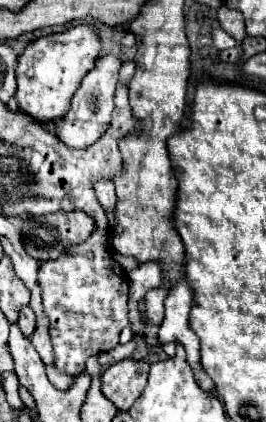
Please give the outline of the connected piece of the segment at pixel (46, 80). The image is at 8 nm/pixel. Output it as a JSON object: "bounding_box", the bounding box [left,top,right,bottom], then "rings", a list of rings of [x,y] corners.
{"bounding_box":[16,24,100,124],"rings":[[[80,24],[60,34],[44,36],[30,42],[18,56],[16,66],[16,102],[18,110],[28,114],[38,124],[48,124],[58,120],[66,110],[70,110],[70,100],[80,86],[84,74],[94,66],[100,52],[100,38],[94,26]]]}

